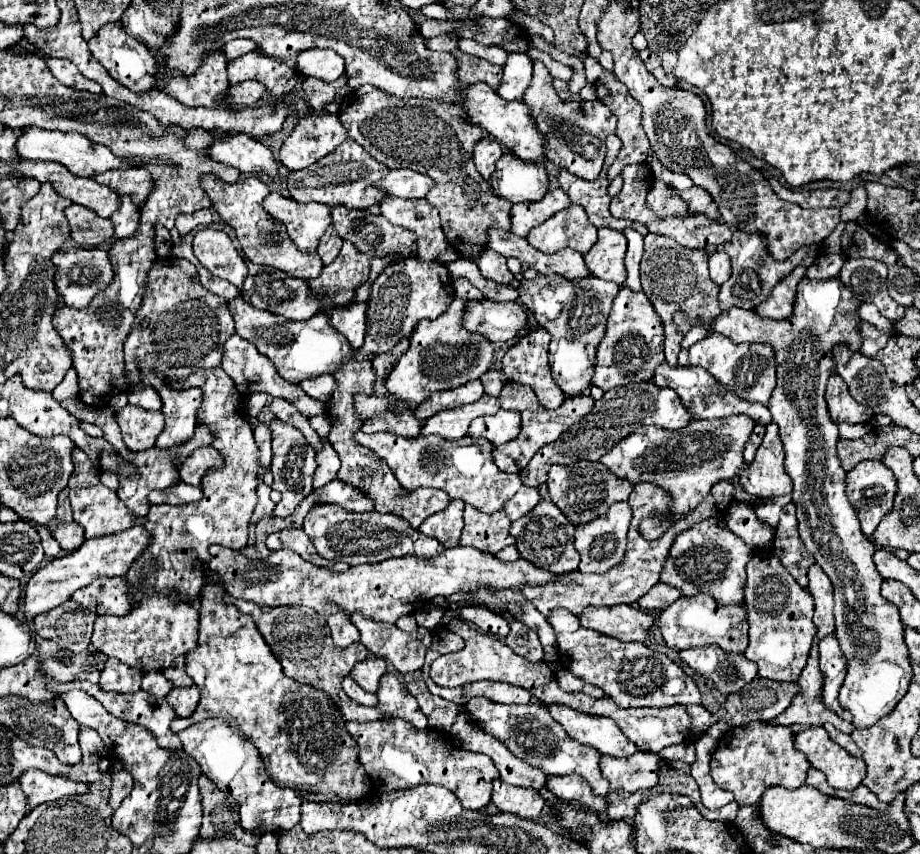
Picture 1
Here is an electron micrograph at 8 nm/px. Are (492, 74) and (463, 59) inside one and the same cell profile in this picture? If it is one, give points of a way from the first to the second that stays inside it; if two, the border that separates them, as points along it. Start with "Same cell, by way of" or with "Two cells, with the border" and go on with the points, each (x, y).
Same cell, by way of (476, 69)

